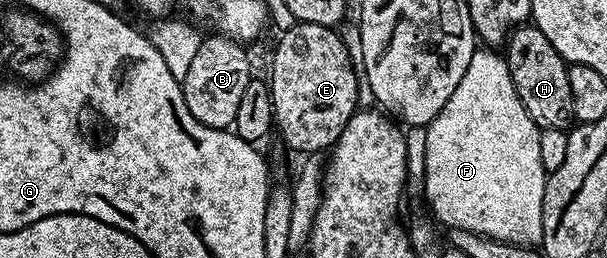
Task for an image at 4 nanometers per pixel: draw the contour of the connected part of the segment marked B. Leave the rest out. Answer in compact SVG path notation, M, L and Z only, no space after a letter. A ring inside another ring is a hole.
M220 33L213 35L212 39L204 38L203 44L190 63L189 73L182 82L183 96L185 105L189 105L189 113L193 113L193 117L197 117L197 121L201 121L206 127L227 129L235 122L241 97L245 94L245 85L249 85L249 81L253 78L253 71L251 71L251 59L247 56L246 49L248 48L242 42L236 42Z

